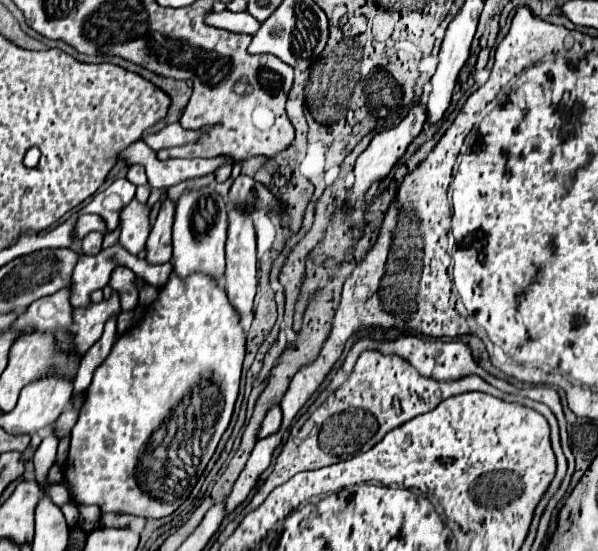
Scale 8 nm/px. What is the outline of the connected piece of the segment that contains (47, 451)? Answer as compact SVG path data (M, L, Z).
M50 433L50 435L40 443L40 447L38 447L36 453L34 453L34 481L36 481L42 489L50 487L48 471L50 471L50 467L56 463L56 451L58 451L58 439Z

